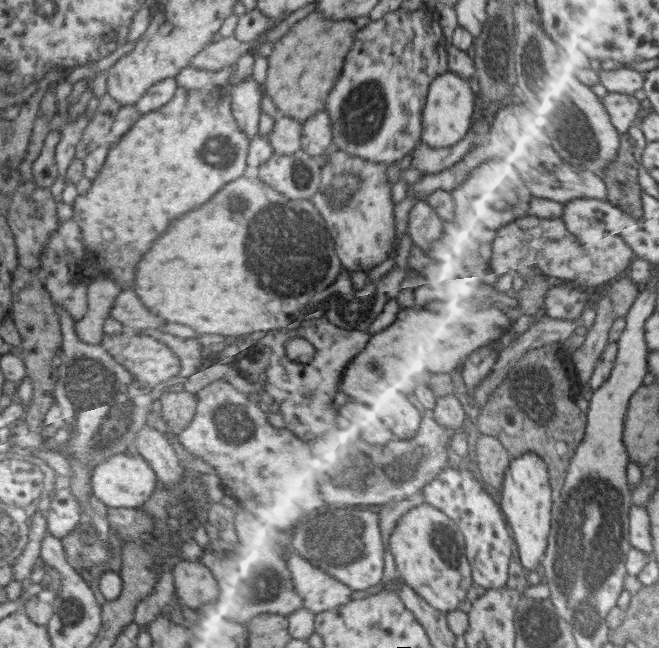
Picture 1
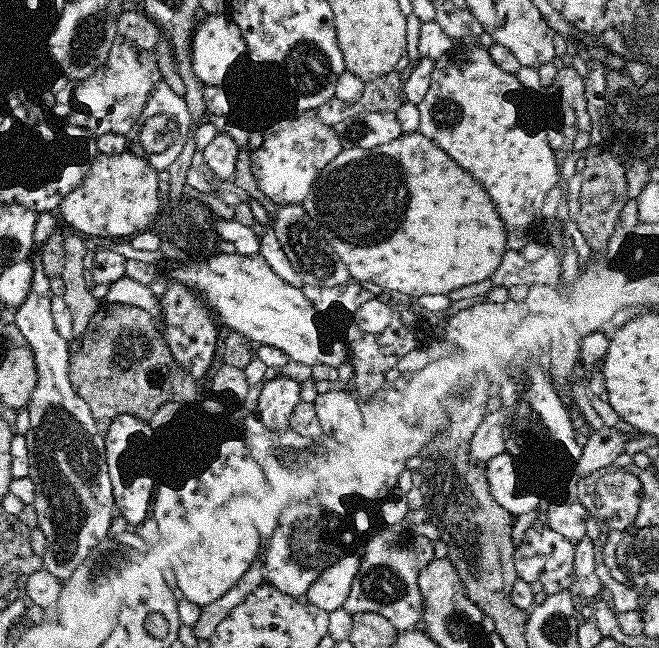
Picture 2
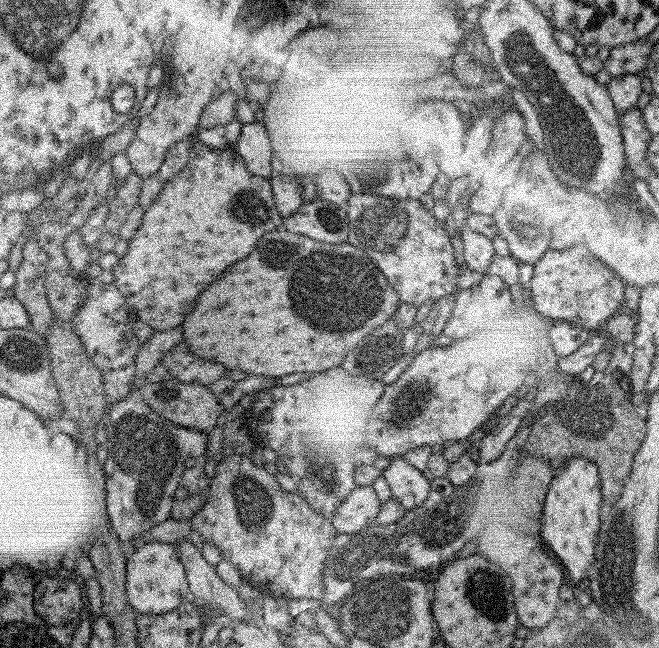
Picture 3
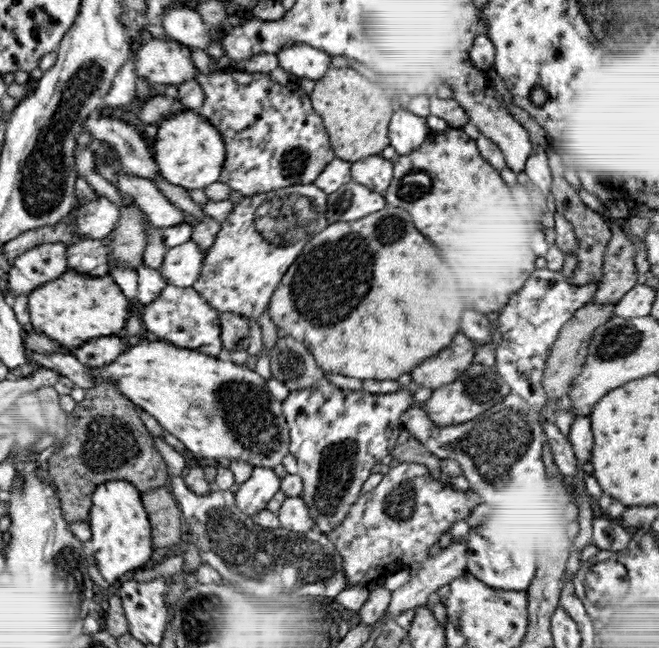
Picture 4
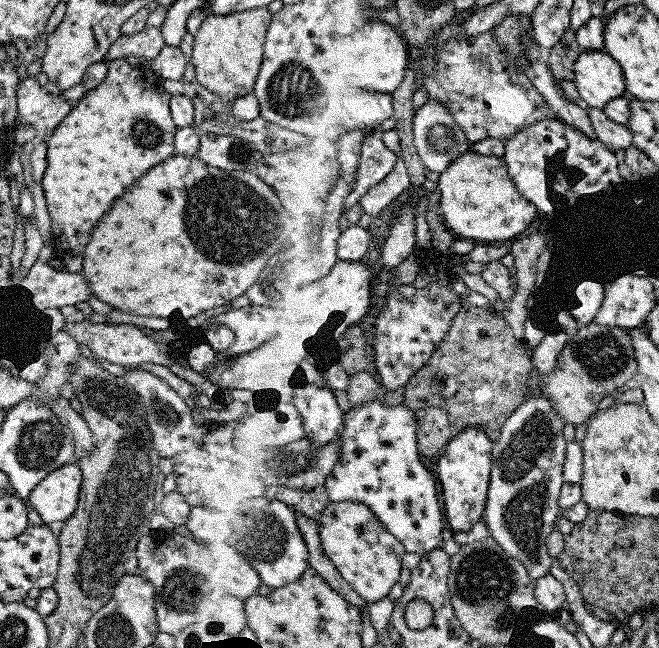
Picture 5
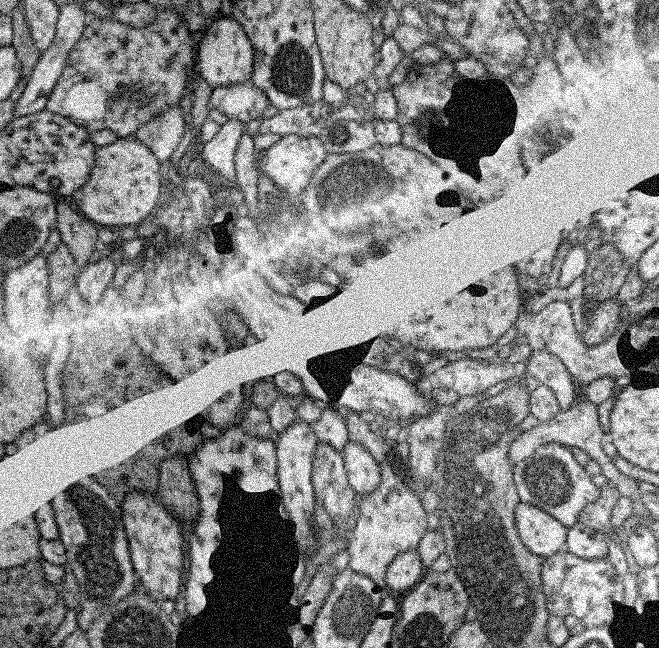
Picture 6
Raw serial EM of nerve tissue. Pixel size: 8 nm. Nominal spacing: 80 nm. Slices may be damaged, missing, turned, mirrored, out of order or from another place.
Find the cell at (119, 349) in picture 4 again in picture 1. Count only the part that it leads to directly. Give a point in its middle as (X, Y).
(561, 301)

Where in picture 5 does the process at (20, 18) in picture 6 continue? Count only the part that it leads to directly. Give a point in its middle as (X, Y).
(563, 54)

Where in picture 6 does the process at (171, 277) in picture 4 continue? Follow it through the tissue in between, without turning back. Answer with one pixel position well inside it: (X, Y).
(219, 152)

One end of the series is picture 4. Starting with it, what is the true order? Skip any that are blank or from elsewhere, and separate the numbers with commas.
4, 3, 1, 2, 5, 6

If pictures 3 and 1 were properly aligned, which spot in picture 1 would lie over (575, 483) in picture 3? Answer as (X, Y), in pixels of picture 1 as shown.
(524, 466)

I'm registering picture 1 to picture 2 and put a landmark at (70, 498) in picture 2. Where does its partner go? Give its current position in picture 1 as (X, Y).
(588, 562)

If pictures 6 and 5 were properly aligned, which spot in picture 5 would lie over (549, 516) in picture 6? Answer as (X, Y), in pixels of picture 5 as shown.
(45, 483)

